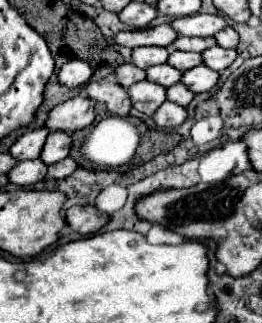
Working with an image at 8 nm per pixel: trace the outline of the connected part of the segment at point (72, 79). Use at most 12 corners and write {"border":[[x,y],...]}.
{"border":[[70,60],[58,70],[58,82],[68,88],[86,84],[92,68]]}

